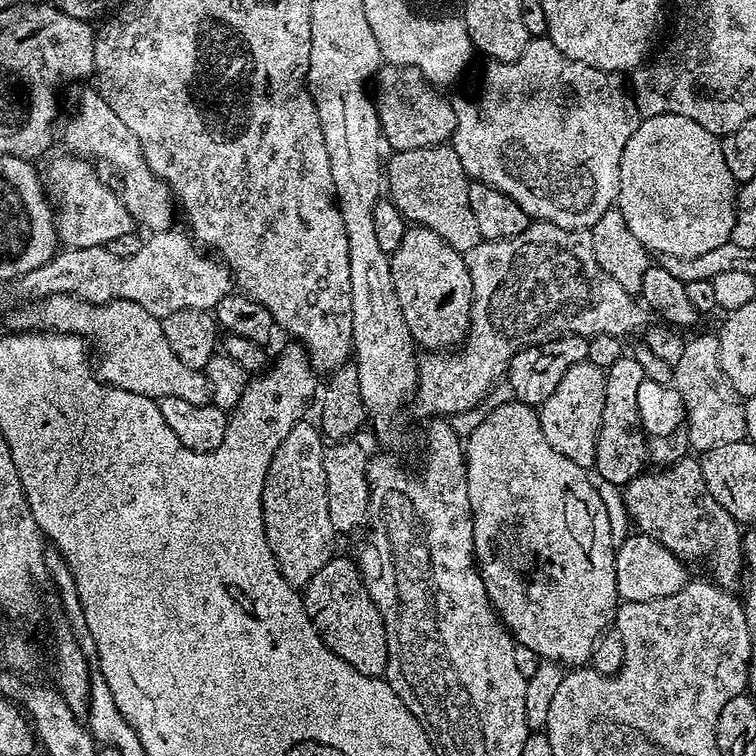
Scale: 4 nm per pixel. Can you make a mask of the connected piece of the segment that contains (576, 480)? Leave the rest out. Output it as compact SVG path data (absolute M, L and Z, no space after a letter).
M511 402L500 404L492 413L485 415L481 424L466 438L466 459L468 462L468 493L472 507L472 525L474 526L475 563L482 582L486 586L488 600L496 610L513 641L522 646L530 646L534 654L545 661L556 661L561 666L584 666L591 661L592 647L600 633L613 623L618 607L616 595L616 549L610 538L610 521L606 518L606 506L602 506L602 498L598 498L598 490L593 477L582 466L570 462L563 454L558 454L550 442L546 442L546 434L542 434L542 426L537 409L530 404Z

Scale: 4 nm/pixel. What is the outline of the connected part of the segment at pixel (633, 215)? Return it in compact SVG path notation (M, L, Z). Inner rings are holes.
M662 114L641 119L633 127L620 159L620 185L615 207L620 209L630 234L642 242L649 253L674 254L678 258L698 258L709 250L729 243L736 221L737 181L726 170L720 140L698 122L678 114Z

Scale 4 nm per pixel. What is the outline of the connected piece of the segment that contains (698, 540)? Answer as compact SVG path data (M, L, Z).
M696 458L675 460L659 470L645 470L623 485L624 505L629 521L643 535L656 540L679 560L705 560L711 583L736 590L744 576L744 537L738 521L710 494Z

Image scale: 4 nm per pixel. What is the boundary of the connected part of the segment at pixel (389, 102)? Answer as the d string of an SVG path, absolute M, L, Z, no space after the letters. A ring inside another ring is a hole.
M385 63L374 77L376 113L380 115L380 131L387 147L395 151L443 145L454 127L454 108L443 104L435 87L414 66Z

